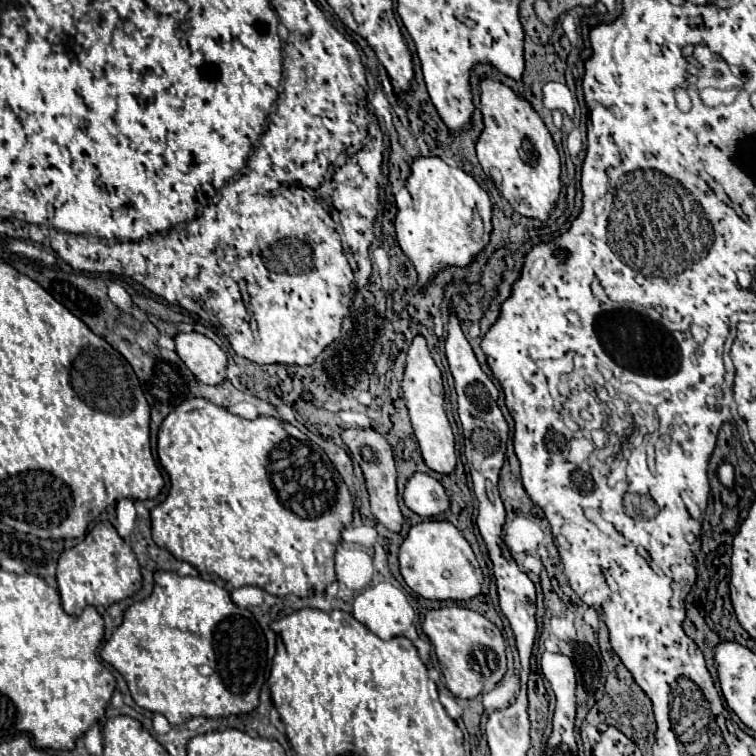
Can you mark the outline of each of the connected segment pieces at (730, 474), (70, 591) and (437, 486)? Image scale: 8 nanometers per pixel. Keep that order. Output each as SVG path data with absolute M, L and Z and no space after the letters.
M727 459L717 467L717 477L727 489L735 489L735 467Z
M99 521L81 543L61 553L57 563L57 587L65 613L81 615L89 605L109 607L135 595L141 589L141 571L131 547L119 537L115 527L109 521Z
M415 473L407 481L403 499L405 505L423 519L431 519L449 509L449 495L443 485L425 473Z

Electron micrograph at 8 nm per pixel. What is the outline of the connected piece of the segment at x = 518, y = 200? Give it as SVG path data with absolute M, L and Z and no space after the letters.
M489 77L481 81L481 105L483 105L481 113L483 113L485 129L477 141L477 157L479 157L479 163L485 171L485 175L493 179L493 183L497 185L501 195L511 203L511 207L519 215L523 215L527 219L547 221L549 213L553 211L553 207L557 203L559 191L561 191L561 179L559 179L561 159L553 145L551 133L547 131L541 117L533 111L533 107L525 99L517 97L507 85L493 81Z

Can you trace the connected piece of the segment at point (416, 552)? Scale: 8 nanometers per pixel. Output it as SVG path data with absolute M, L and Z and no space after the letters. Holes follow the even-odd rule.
M421 521L413 525L399 549L399 567L405 583L431 601L469 601L481 593L481 567L467 539L449 521ZM445 571L449 571L449 577L443 577Z

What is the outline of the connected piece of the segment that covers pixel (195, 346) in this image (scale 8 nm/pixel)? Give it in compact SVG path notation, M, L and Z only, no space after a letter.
M179 333L175 337L177 355L189 367L189 371L207 385L219 385L225 381L227 355L221 347L201 333Z

